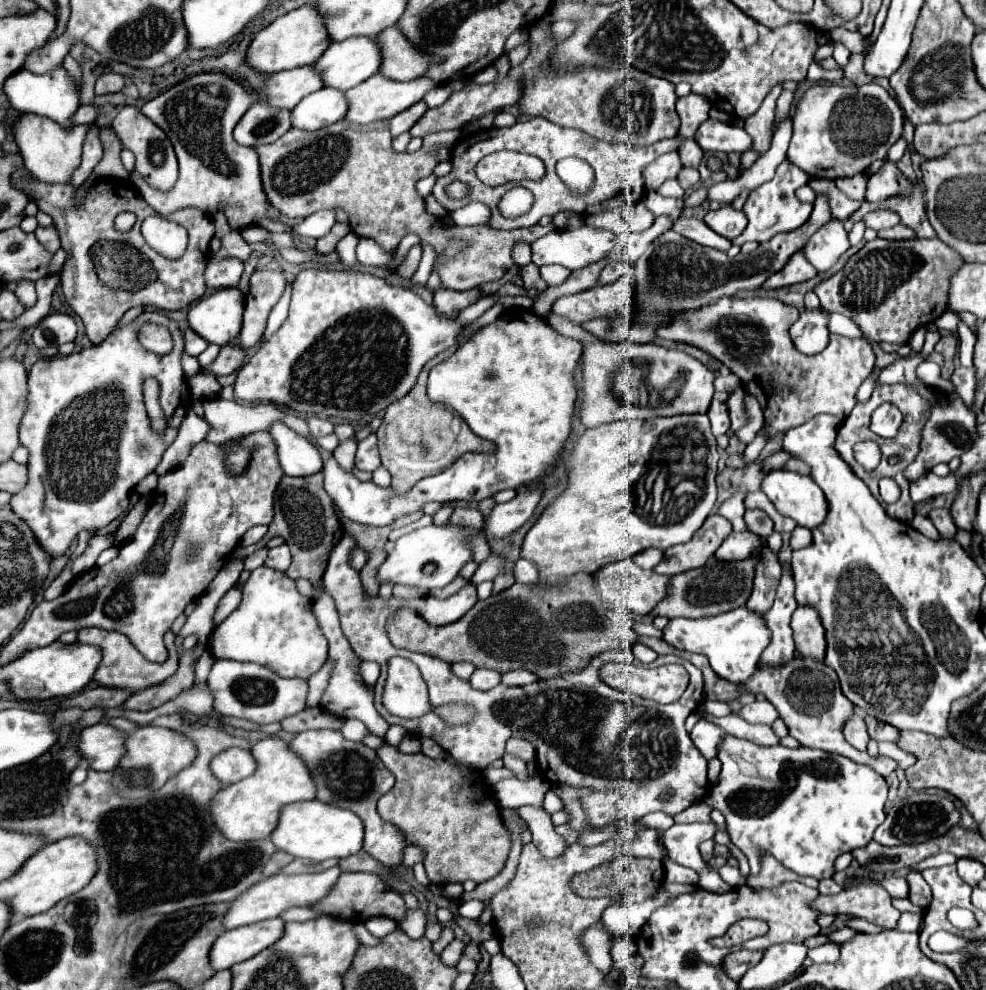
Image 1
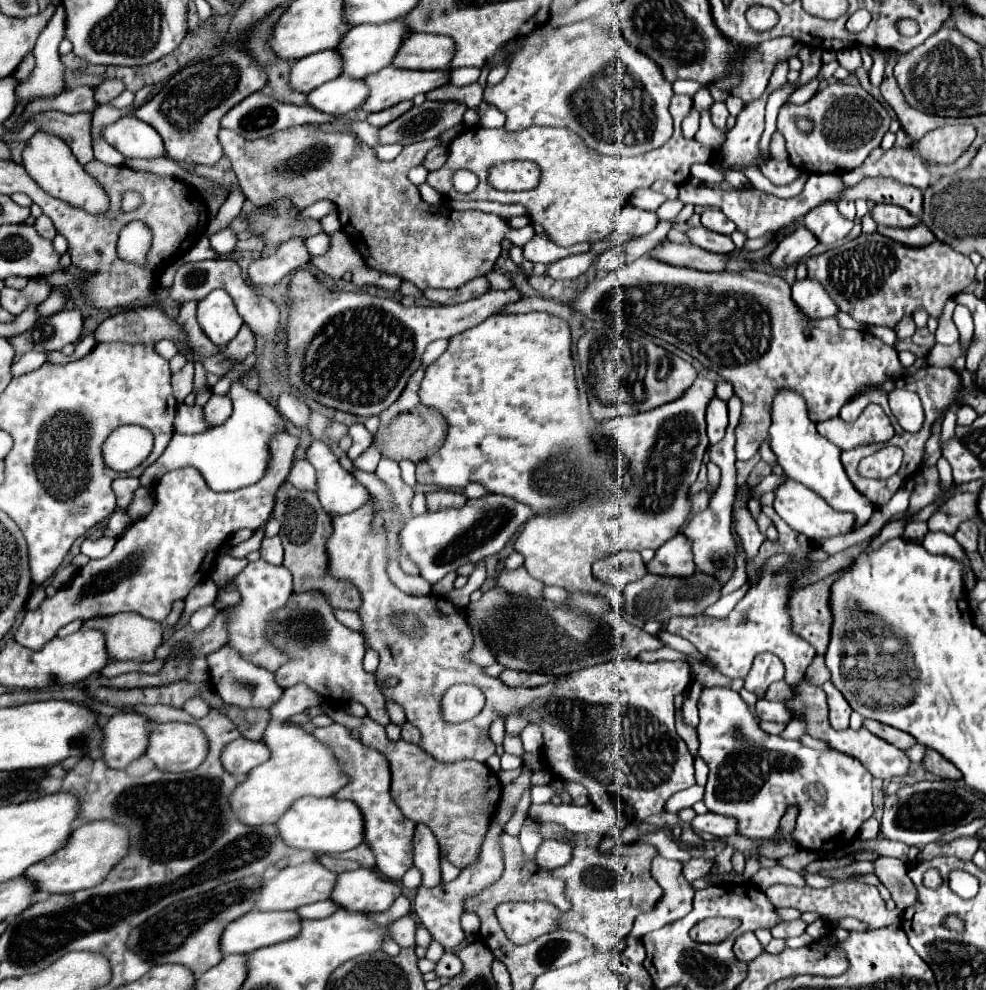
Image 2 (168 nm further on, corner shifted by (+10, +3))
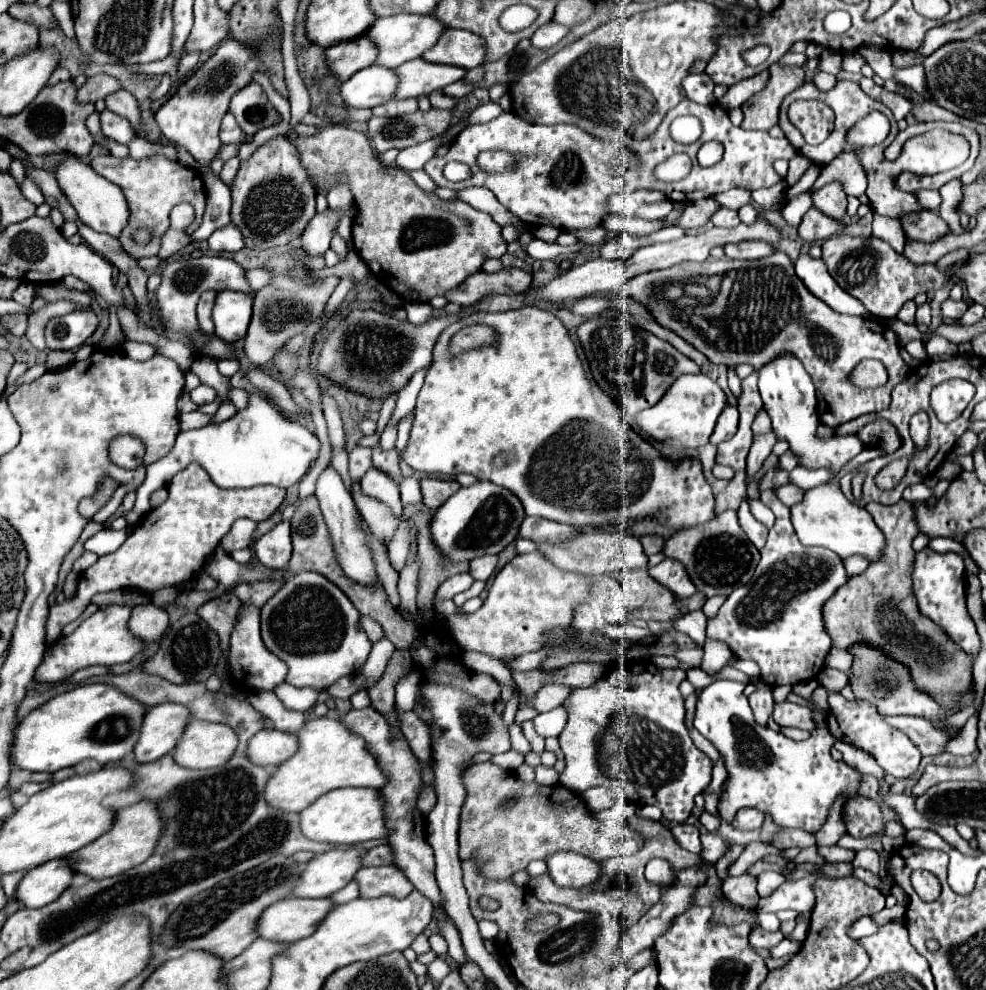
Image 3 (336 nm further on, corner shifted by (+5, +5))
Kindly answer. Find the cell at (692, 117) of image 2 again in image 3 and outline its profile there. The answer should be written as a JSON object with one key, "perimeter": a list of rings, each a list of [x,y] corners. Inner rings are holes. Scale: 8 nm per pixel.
{"perimeter":[[[699,73],[699,75],[687,75],[683,79],[683,89],[687,93],[687,97],[695,103],[715,103],[713,99],[713,81],[709,81],[707,73]]]}

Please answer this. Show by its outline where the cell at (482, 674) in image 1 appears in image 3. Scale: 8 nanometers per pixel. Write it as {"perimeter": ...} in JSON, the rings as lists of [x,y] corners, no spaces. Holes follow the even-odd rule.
{"perimeter":[[[541,649],[541,651],[535,651],[535,653],[527,653],[527,655],[521,655],[517,659],[513,659],[509,665],[515,669],[515,671],[529,671],[529,669],[537,669],[539,663],[547,657],[547,651]]]}

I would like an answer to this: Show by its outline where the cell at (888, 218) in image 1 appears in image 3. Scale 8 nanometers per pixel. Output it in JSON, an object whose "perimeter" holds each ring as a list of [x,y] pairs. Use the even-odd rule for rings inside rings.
{"perimeter":[[[925,209],[901,215],[901,225],[903,225],[905,235],[915,241],[929,243],[929,241],[935,241],[943,235],[949,235],[947,223],[941,217],[937,217],[935,213],[925,211]]]}

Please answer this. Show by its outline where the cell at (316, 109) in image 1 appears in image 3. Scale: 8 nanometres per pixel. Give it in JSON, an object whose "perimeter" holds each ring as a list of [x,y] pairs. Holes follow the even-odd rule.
{"perimeter":[[[365,67],[341,83],[341,99],[347,107],[377,107],[393,99],[397,77],[393,69]]]}

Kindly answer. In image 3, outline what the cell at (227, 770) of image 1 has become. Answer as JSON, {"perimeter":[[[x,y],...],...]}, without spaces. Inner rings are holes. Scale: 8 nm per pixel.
{"perimeter":[[[263,729],[249,739],[247,757],[259,767],[279,765],[297,751],[297,739],[293,733],[281,733],[275,729]]]}

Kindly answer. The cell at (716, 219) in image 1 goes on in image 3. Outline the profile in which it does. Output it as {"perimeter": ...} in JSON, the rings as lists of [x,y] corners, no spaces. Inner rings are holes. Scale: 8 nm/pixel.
{"perimeter":[[[721,207],[721,209],[711,217],[711,223],[713,223],[715,227],[737,227],[741,221],[739,221],[737,211],[731,211],[731,209]]]}

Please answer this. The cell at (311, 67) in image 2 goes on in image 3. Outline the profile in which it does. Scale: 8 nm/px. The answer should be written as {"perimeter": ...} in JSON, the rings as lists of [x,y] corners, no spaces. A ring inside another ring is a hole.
{"perimeter":[[[365,35],[333,45],[325,51],[327,69],[339,81],[347,81],[359,69],[369,67],[373,57],[377,57],[377,51],[373,49],[373,43],[365,39]]]}

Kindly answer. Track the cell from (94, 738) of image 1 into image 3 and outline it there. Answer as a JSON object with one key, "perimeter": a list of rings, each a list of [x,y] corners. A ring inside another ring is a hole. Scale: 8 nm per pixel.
{"perimeter":[[[163,703],[149,707],[143,715],[139,739],[133,749],[135,761],[149,763],[171,753],[187,721],[189,721],[189,709],[183,705]]]}

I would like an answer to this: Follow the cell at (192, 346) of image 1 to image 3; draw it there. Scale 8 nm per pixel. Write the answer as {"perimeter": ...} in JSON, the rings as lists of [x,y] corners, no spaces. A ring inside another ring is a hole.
{"perimeter":[[[207,291],[201,295],[199,305],[197,305],[197,321],[203,333],[213,333],[213,321],[211,321],[211,309],[213,309],[215,293]]]}

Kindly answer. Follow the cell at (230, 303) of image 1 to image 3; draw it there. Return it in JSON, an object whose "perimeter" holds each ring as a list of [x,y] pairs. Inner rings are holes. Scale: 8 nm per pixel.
{"perimeter":[[[237,291],[217,293],[213,307],[215,335],[227,343],[235,343],[243,339],[251,319],[251,305],[253,299],[249,295]]]}

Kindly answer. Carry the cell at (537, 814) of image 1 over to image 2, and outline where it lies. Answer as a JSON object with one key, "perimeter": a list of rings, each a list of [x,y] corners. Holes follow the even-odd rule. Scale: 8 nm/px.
{"perimeter":[[[542,841],[538,853],[536,853],[536,863],[542,869],[558,869],[570,863],[572,859],[572,849],[574,845],[570,843],[560,843],[560,841]]]}

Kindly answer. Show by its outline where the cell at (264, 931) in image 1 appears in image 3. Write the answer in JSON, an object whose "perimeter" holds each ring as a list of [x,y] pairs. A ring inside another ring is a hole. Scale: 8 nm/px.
{"perimeter":[[[283,899],[269,905],[259,921],[257,935],[277,943],[293,943],[315,933],[321,917],[329,913],[333,903],[329,899]]]}

